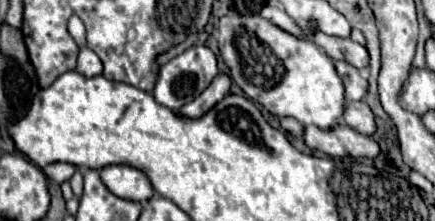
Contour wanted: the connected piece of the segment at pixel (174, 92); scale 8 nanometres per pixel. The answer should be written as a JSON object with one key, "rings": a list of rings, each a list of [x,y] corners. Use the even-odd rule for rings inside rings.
{"rings":[[[193,46],[193,48],[181,52],[179,56],[171,58],[167,64],[161,66],[159,80],[155,84],[153,96],[155,96],[155,100],[159,104],[163,104],[163,106],[167,106],[171,110],[179,110],[181,106],[193,102],[211,84],[211,80],[217,74],[219,74],[219,70],[217,70],[215,54],[207,46]]]}

